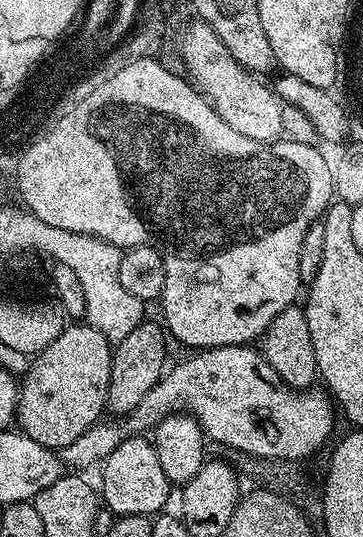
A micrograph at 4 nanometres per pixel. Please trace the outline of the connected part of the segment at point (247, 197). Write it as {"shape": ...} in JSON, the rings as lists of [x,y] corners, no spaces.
{"shape":[[[147,57],[146,59],[138,59],[134,63],[124,65],[124,72],[119,77],[113,77],[104,89],[96,89],[83,104],[79,105],[79,109],[71,113],[71,116],[65,117],[56,128],[52,128],[52,132],[48,133],[44,140],[39,141],[31,153],[19,154],[20,162],[16,165],[16,189],[20,192],[23,208],[29,213],[38,215],[38,219],[42,219],[42,223],[50,223],[50,227],[62,227],[65,231],[78,231],[84,235],[94,235],[98,239],[102,239],[111,245],[121,247],[131,247],[134,245],[155,245],[161,253],[164,254],[164,266],[166,267],[166,287],[164,288],[163,300],[167,301],[184,301],[184,305],[168,305],[164,309],[163,324],[166,326],[167,332],[172,333],[184,345],[189,345],[192,351],[207,351],[217,349],[218,347],[226,347],[227,345],[248,345],[263,337],[266,327],[270,327],[270,323],[274,323],[274,319],[282,311],[286,311],[297,300],[296,292],[302,289],[300,272],[298,271],[298,251],[302,249],[302,239],[306,235],[306,231],[310,226],[317,224],[318,218],[323,214],[324,210],[332,204],[334,200],[334,190],[332,188],[332,165],[319,152],[321,151],[315,145],[307,145],[306,143],[294,143],[287,139],[278,141],[259,141],[258,139],[249,139],[246,135],[242,135],[239,131],[234,131],[234,127],[230,127],[230,123],[226,123],[226,119],[222,119],[216,110],[212,108],[212,104],[203,93],[199,92],[191,81],[185,79],[179,72],[171,73],[173,70],[169,66],[163,65],[160,60],[155,57]]]}

